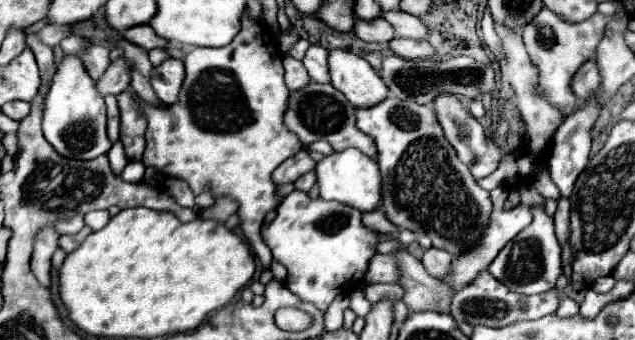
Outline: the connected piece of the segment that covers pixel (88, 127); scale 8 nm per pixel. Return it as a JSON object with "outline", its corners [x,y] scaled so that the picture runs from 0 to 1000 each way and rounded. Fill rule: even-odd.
{"outline":[[[102,162],[83,221],[83,244],[71,291],[68,391],[90,450],[115,468],[150,468],[153,456],[169,450],[178,426],[169,403],[165,297],[159,274],[153,274],[153,250],[140,226],[124,162]]]}

